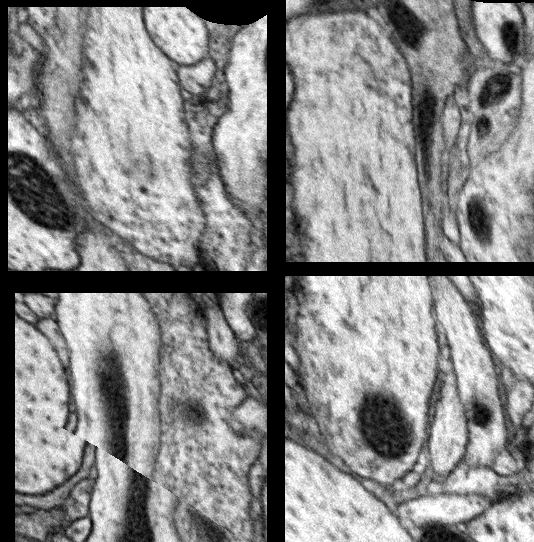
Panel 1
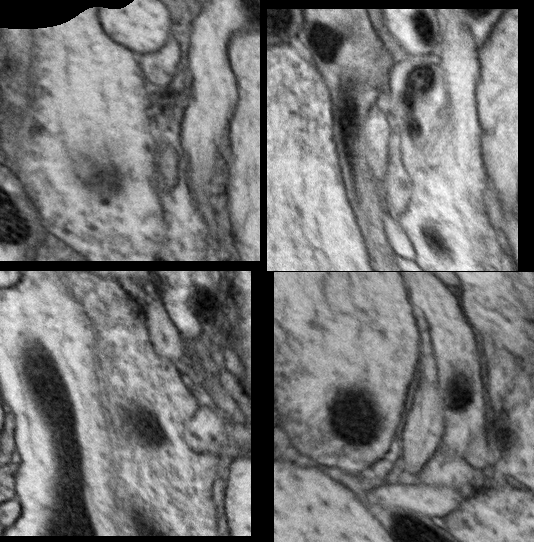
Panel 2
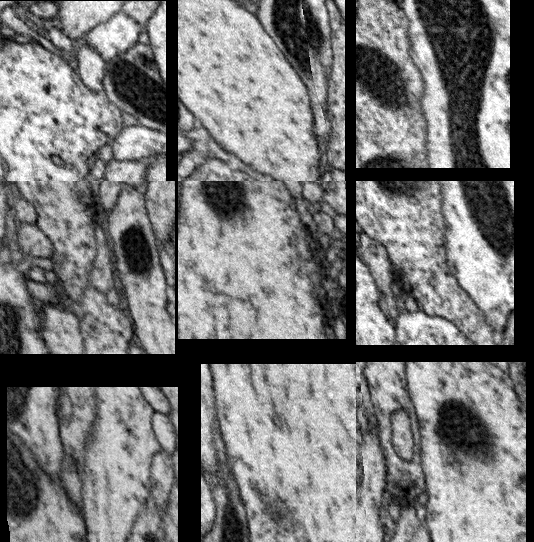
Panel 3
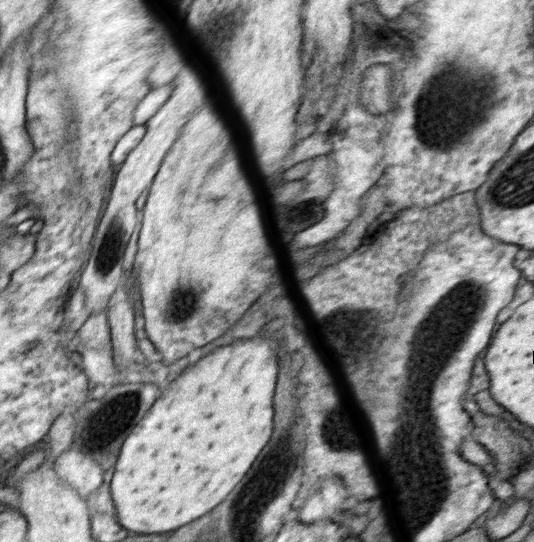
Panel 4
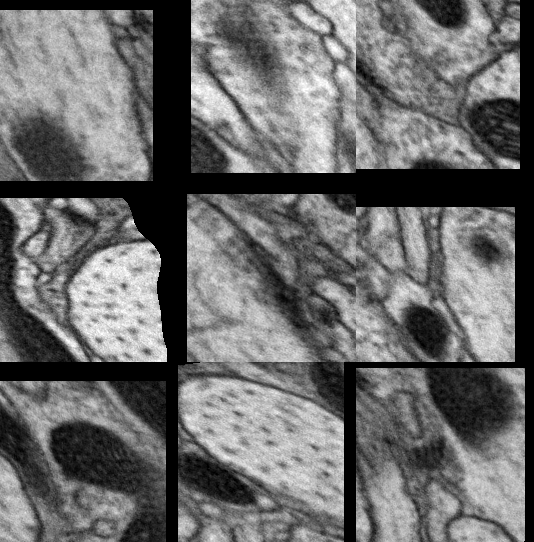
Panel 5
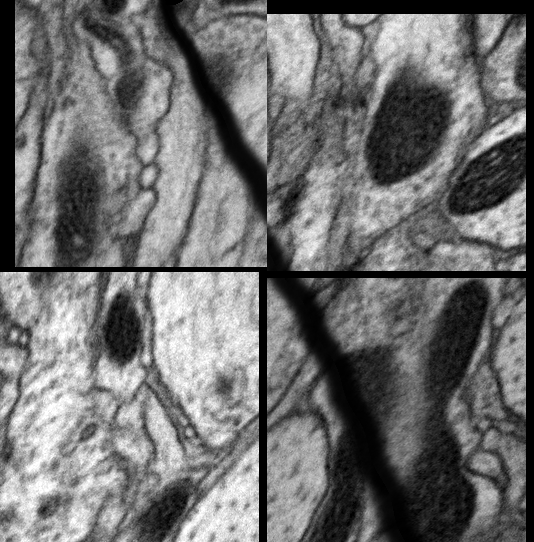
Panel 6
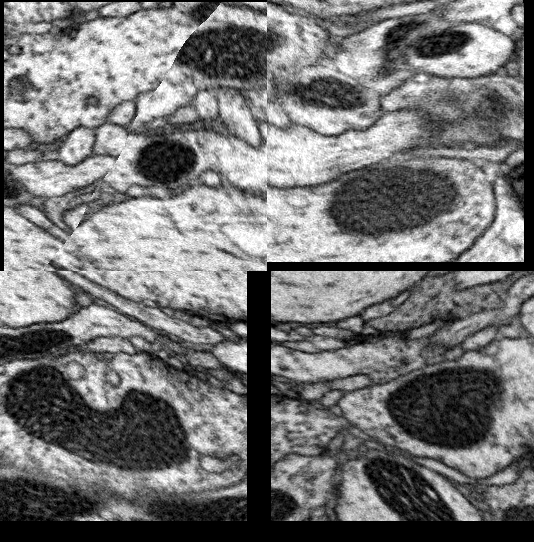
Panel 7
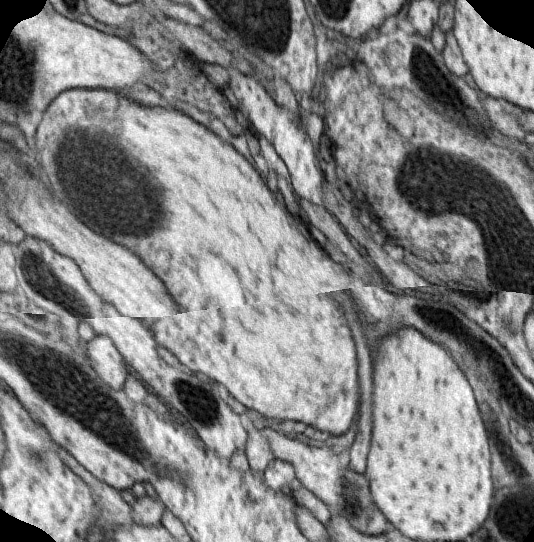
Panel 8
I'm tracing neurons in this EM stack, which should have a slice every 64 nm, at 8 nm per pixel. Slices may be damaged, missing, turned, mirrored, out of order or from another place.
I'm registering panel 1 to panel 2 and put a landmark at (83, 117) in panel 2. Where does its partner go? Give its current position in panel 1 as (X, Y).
(123, 103)

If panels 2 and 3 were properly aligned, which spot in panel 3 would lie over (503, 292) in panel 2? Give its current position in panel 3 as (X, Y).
(88, 341)

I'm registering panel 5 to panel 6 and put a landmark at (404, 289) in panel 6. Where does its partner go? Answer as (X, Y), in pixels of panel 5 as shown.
(406, 41)

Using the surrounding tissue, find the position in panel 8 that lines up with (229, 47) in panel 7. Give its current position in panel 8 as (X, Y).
(75, 399)

